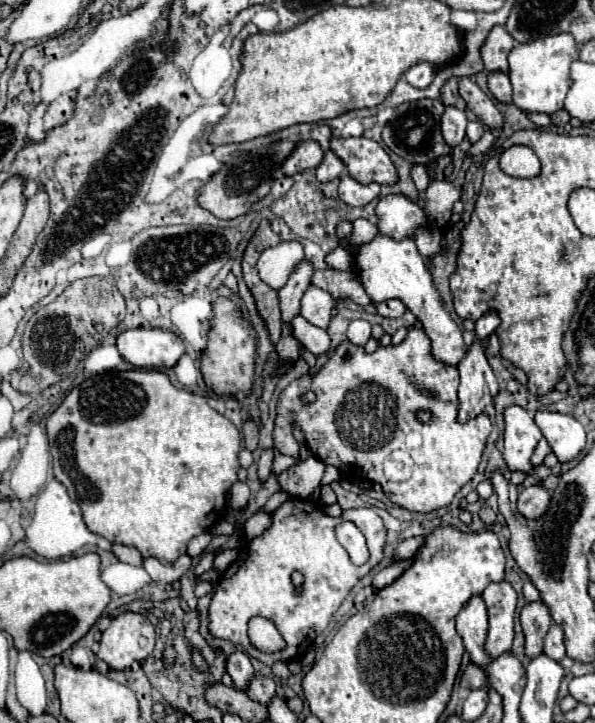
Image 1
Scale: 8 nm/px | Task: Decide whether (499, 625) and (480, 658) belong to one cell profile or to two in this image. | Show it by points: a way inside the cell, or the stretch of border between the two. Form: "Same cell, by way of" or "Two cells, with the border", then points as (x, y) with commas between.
Two cells, with the border (482, 595), (489, 616), (489, 628), (486, 641), (484, 642), (484, 650), (493, 659)

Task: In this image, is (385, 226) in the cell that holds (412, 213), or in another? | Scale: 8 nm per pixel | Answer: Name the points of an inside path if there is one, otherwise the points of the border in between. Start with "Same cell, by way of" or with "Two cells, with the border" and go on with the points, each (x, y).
Same cell, by way of (396, 214)

